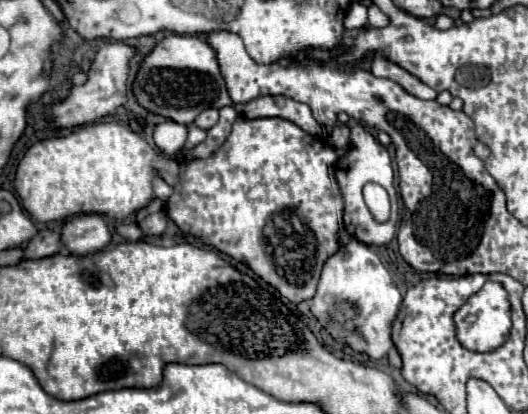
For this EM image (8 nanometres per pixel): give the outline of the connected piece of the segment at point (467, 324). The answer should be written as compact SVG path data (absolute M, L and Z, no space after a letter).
M486 282L478 294L472 294L454 314L454 326L456 326L456 338L466 346L468 350L474 352L490 352L502 346L506 338L510 336L510 300L506 290L502 290L500 282Z

